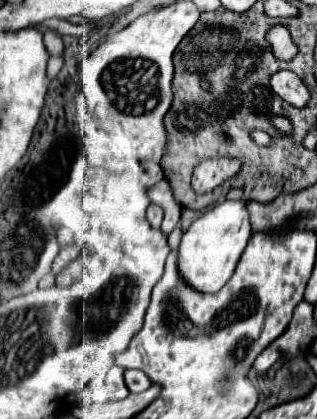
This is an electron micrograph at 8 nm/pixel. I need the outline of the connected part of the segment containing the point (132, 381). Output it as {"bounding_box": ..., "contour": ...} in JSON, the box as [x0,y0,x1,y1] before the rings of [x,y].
{"bounding_box":[125,369,151,393],"contour":[[[127,369],[125,371],[125,385],[131,393],[141,393],[145,389],[151,387],[149,377],[143,375],[143,371],[135,371],[135,369]]]}

